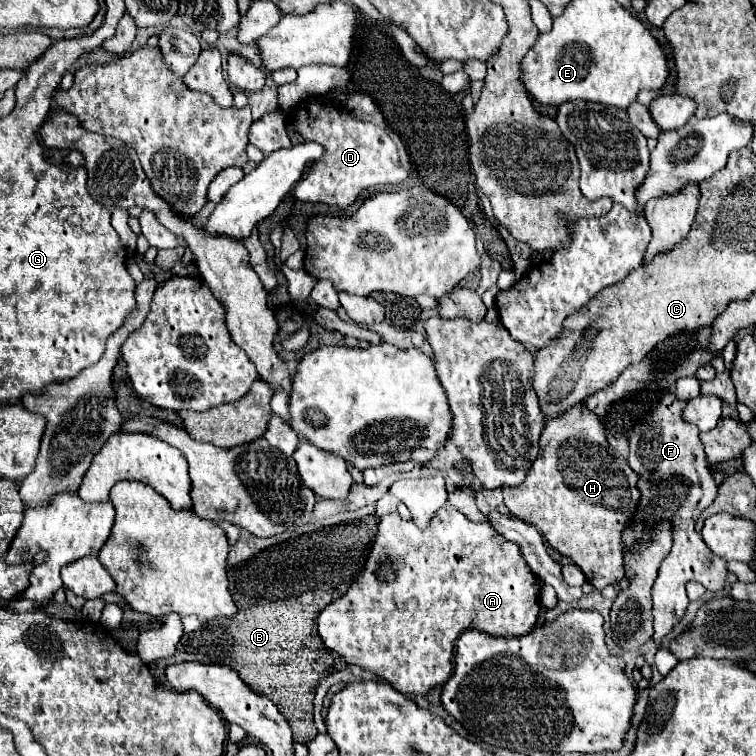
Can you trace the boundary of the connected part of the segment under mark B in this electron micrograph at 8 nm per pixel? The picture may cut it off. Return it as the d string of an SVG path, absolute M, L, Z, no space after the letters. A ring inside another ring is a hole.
M262 601L262 605L236 605L238 611L230 619L212 619L206 621L200 629L186 633L182 641L178 643L178 649L174 657L160 661L160 667L156 669L156 677L162 677L160 673L166 669L166 665L172 663L182 663L182 661L202 661L202 663L218 663L218 665L228 665L238 671L238 675L250 685L252 691L256 693L266 693L270 697L280 713L286 717L290 723L290 729L294 733L294 743L308 743L316 737L318 729L312 721L312 699L314 699L314 689L318 687L320 679L330 675L332 671L346 669L346 661L342 659L332 659L332 651L318 641L318 633L314 629L318 613L292 613L288 609L282 609L282 605L270 605Z

